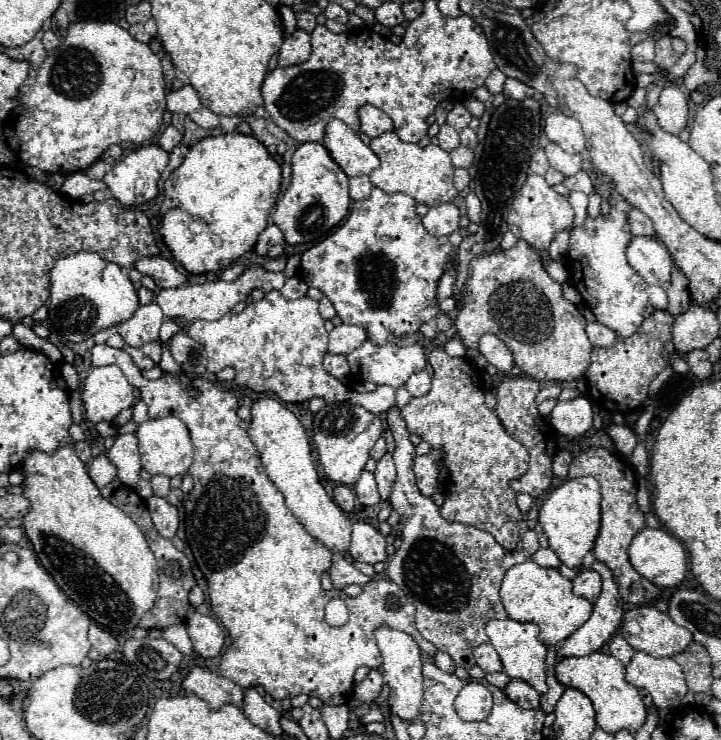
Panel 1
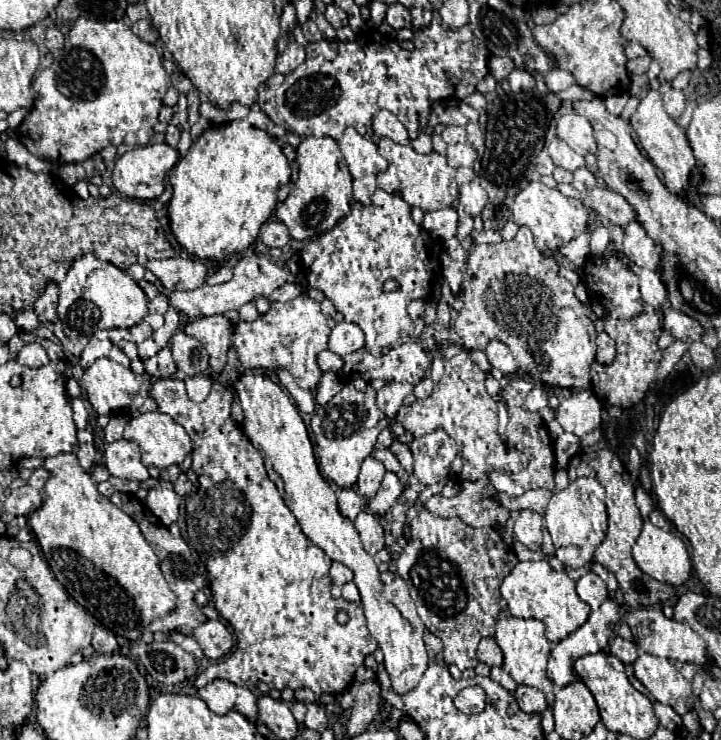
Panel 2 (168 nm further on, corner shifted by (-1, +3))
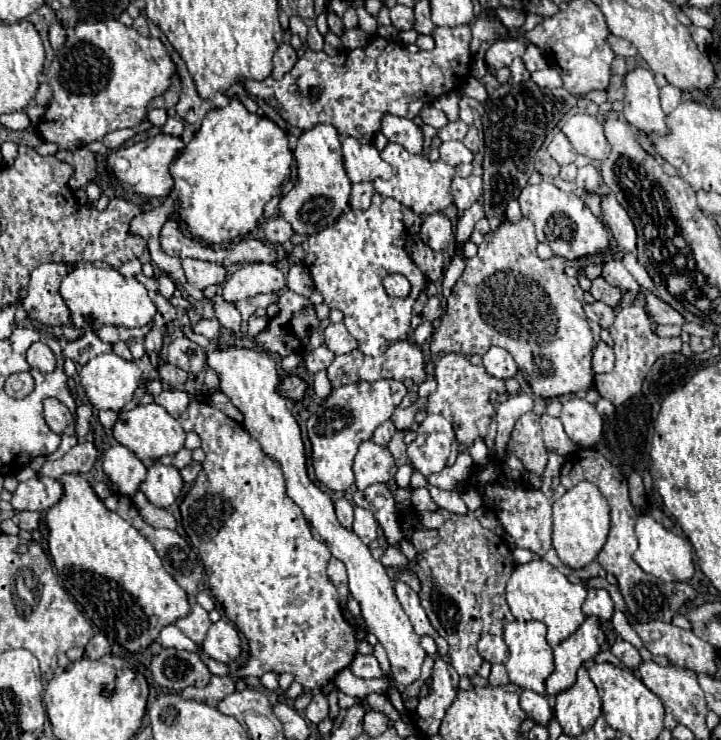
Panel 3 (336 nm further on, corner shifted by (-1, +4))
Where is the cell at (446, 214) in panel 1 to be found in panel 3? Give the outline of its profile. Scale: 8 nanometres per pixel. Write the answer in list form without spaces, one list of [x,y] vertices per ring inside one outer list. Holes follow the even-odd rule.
[[[432,213],[432,215],[424,217],[420,237],[434,251],[442,251],[446,247],[446,243],[452,239],[452,235],[454,235],[454,227],[452,227],[452,221],[448,215]]]

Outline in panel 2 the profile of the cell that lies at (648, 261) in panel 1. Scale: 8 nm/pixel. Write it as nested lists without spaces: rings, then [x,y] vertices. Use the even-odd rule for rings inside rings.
[[[632,220],[622,232],[624,232],[624,238],[622,238],[624,256],[642,268],[656,270],[660,264],[660,248],[646,236],[640,224]]]

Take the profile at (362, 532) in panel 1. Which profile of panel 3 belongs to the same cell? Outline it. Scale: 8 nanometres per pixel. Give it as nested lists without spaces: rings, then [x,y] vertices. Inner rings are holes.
[[[356,507],[356,517],[354,517],[354,533],[368,545],[370,541],[376,539],[376,531],[378,531],[378,523],[374,519],[374,515],[368,509]]]

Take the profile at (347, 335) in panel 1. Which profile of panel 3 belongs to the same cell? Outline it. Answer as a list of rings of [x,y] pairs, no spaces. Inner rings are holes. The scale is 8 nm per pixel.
[[[336,323],[336,325],[328,325],[324,329],[324,345],[334,351],[336,355],[344,355],[350,353],[358,347],[354,335],[346,329],[344,323]]]

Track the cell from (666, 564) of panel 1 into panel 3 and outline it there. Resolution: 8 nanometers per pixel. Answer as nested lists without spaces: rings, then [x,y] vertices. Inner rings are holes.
[[[642,513],[636,521],[636,537],[638,537],[638,549],[634,553],[634,561],[650,575],[662,579],[662,581],[690,581],[694,575],[694,563],[692,563],[692,545],[686,537],[678,537],[672,531],[664,529],[660,523],[656,523],[648,513]]]

